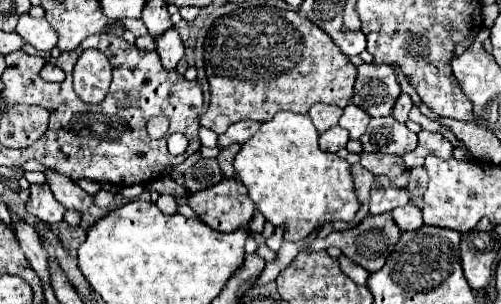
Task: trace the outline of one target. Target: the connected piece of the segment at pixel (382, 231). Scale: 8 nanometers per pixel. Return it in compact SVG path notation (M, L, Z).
M385 213L385 215L367 215L355 227L349 227L345 231L329 233L325 239L321 239L321 243L323 243L321 249L327 249L329 245L333 245L333 247L341 249L341 253L345 257L349 257L357 265L365 267L369 273L375 273L375 271L379 271L385 265L385 259L391 253L391 249L395 247L395 243L399 241L399 237L401 237L401 229L395 225L395 221L391 219L389 213Z

